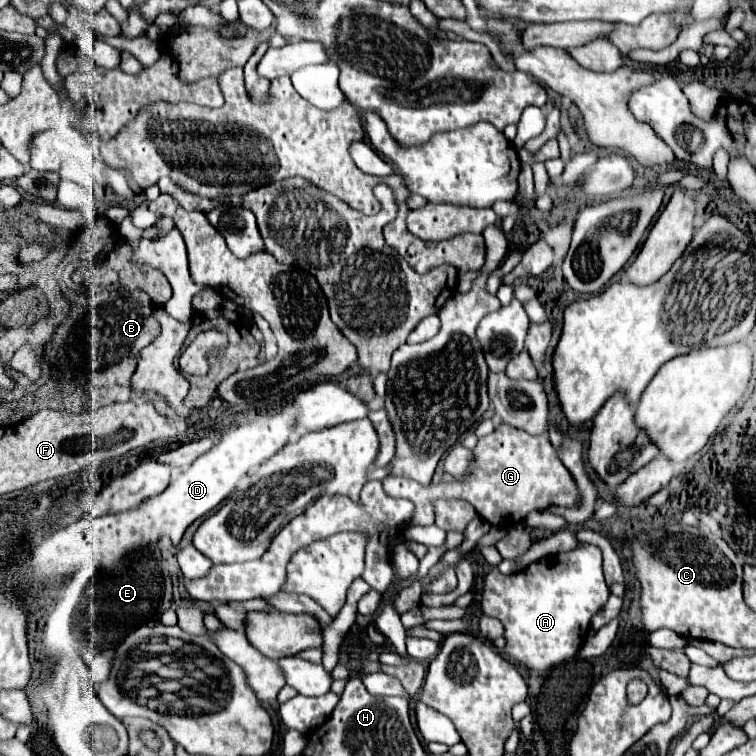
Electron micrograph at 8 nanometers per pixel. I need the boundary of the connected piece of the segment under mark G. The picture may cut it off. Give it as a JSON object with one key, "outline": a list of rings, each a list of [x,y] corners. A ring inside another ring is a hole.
{"outline":[[[505,423],[497,425],[493,433],[477,441],[469,459],[469,467],[465,469],[461,479],[455,479],[451,483],[429,485],[429,487],[421,487],[415,481],[403,477],[385,477],[381,483],[383,483],[383,491],[389,497],[409,499],[415,505],[413,509],[415,515],[411,515],[405,527],[431,525],[427,519],[431,519],[433,515],[435,499],[453,499],[453,497],[465,499],[477,509],[477,513],[485,521],[497,527],[517,525],[527,517],[527,513],[543,511],[549,505],[573,507],[579,501],[575,481],[571,473],[565,469],[565,465],[561,463],[561,459],[557,457],[557,451],[549,443],[549,437],[529,435]]]}

